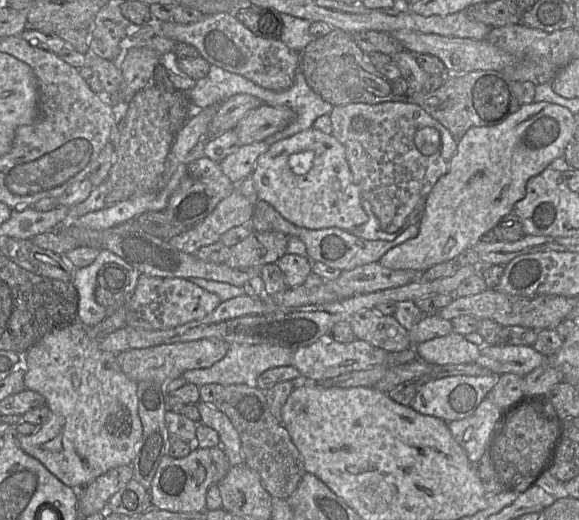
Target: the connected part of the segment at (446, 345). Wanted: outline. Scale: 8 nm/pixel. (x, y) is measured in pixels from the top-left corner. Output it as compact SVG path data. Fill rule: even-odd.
M450 333L414 347L418 359L433 365L476 363L482 347L468 341L465 336Z

